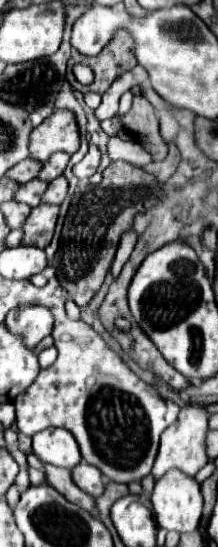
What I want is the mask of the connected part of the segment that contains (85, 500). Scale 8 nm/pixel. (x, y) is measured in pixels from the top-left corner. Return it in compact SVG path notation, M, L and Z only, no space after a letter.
M44 465L44 471L46 471L46 477L48 477L48 483L52 487L56 487L56 491L60 491L74 505L78 505L78 507L86 509L88 513L92 513L94 517L98 517L98 509L96 509L94 499L90 495L86 495L82 489L76 487L70 471L64 471L60 467L48 467L48 465Z

